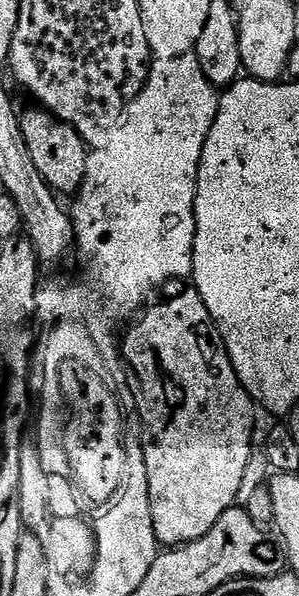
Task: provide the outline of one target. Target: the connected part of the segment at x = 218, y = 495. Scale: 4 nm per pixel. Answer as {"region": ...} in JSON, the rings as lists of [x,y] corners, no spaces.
{"region":[[[187,288],[187,293],[182,293],[179,297],[171,299],[167,305],[154,305],[141,314],[138,326],[126,337],[126,342],[122,345],[122,353],[126,356],[126,361],[130,364],[130,377],[134,380],[134,389],[132,388],[132,404],[148,434],[148,443],[146,450],[146,489],[150,494],[150,510],[154,519],[154,530],[158,536],[159,542],[166,547],[177,547],[186,545],[190,541],[195,541],[203,537],[211,527],[218,522],[220,515],[224,511],[235,508],[237,492],[240,489],[240,483],[244,480],[244,471],[247,470],[249,457],[256,450],[254,444],[254,409],[255,402],[249,393],[240,383],[236,375],[234,365],[230,362],[230,356],[226,350],[226,344],[222,342],[222,333],[215,325],[204,299],[198,294],[197,289]]]}

